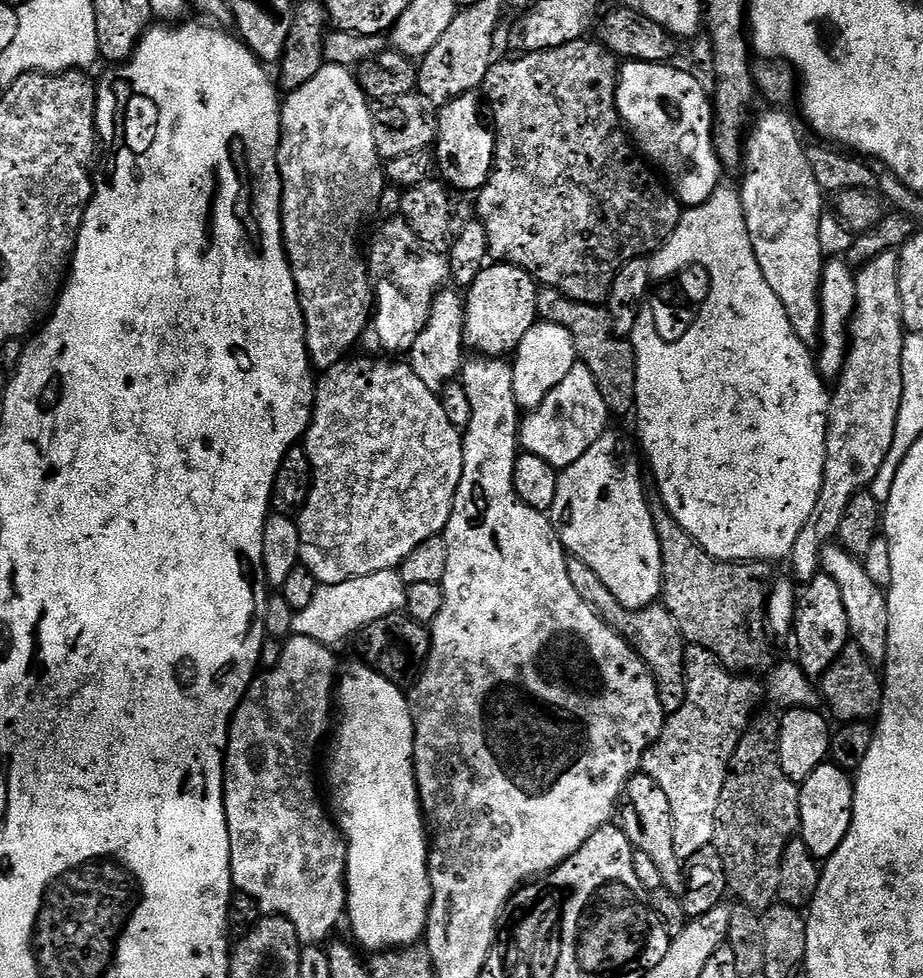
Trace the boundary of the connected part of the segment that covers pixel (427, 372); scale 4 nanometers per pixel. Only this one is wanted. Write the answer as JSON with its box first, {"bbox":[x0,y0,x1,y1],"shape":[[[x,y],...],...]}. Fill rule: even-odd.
{"bbox":[408,288,466,393],"shape":[[[444,288],[438,292],[430,307],[424,328],[416,336],[414,346],[408,353],[408,363],[415,374],[434,393],[439,393],[447,382],[453,381],[460,374],[466,358],[464,300],[458,295],[460,294],[452,288]]]}

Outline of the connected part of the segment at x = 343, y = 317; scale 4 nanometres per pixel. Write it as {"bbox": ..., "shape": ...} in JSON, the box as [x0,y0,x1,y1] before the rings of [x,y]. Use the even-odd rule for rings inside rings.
{"bbox":[278,63,386,370],"shape":[[[325,63],[306,86],[287,93],[283,97],[280,110],[280,149],[278,150],[278,170],[284,189],[280,195],[280,215],[284,226],[284,252],[288,256],[288,265],[292,267],[294,282],[298,290],[298,298],[302,306],[302,314],[306,322],[306,346],[308,356],[312,359],[312,367],[316,370],[332,368],[349,355],[348,352],[356,344],[356,339],[364,332],[364,319],[368,316],[368,299],[372,296],[370,281],[370,269],[366,263],[365,253],[360,253],[360,227],[368,215],[373,215],[376,204],[380,200],[382,190],[386,187],[386,172],[382,167],[382,158],[374,146],[374,130],[372,129],[373,105],[370,103],[364,91],[360,88],[357,73],[351,68],[343,68],[337,64]]]}

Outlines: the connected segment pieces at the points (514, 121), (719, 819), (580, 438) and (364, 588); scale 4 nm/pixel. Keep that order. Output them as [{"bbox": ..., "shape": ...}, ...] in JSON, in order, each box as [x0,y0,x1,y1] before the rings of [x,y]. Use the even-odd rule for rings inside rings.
[{"bbox":[474,38,682,305],"shape":[[[585,38],[570,42],[566,46],[547,48],[541,52],[526,52],[517,57],[517,60],[497,59],[490,66],[482,85],[482,93],[484,92],[485,96],[483,99],[486,104],[488,99],[488,104],[492,107],[490,124],[496,137],[496,160],[492,163],[490,178],[475,197],[474,212],[482,222],[482,226],[486,226],[489,257],[493,261],[513,264],[526,270],[537,285],[556,288],[562,294],[566,294],[566,298],[587,304],[603,305],[607,301],[608,291],[618,270],[622,270],[622,266],[633,260],[635,256],[647,257],[655,252],[668,241],[670,234],[674,234],[680,221],[682,205],[670,191],[669,185],[645,163],[625,129],[620,111],[616,108],[618,57],[609,48],[595,39]]]},{"bbox":[711,715,800,914],"shape":[[[757,715],[742,734],[728,764],[726,782],[722,786],[722,798],[718,798],[718,810],[714,818],[714,838],[711,842],[711,847],[716,848],[722,858],[728,892],[736,895],[743,907],[750,908],[757,914],[767,912],[777,903],[778,870],[782,854],[800,830],[800,785],[786,778],[782,770],[782,762],[778,758],[779,737],[780,722],[775,715],[773,717]]]},{"bbox":[518,362,610,470],"shape":[[[578,362],[572,367],[570,374],[566,374],[566,378],[562,378],[562,382],[558,382],[558,386],[550,390],[550,394],[546,394],[543,402],[523,417],[518,444],[523,451],[538,454],[538,458],[546,458],[546,462],[550,462],[558,470],[563,470],[578,462],[578,458],[582,458],[582,454],[586,454],[586,450],[590,450],[590,446],[598,442],[598,438],[609,427],[608,420],[610,421],[610,413],[606,402],[602,402],[602,394],[598,390],[594,374],[590,374],[585,364]]]},{"bbox":[292,568,408,646],"shape":[[[394,568],[378,570],[378,574],[366,574],[337,584],[320,584],[310,601],[310,606],[296,613],[292,631],[297,636],[305,636],[319,644],[337,646],[336,644],[342,643],[347,636],[355,637],[366,626],[370,626],[370,622],[378,622],[378,618],[386,618],[395,612],[404,612],[407,593],[408,585],[402,582],[399,571]]]}]

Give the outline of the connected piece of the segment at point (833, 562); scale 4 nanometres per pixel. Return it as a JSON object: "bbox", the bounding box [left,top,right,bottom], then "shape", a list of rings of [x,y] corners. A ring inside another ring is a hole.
{"bbox":[820,542,888,665],"shape":[[[836,542],[827,544],[822,550],[820,571],[834,578],[838,590],[842,590],[842,606],[846,606],[849,637],[873,665],[883,665],[888,656],[888,597],[885,589],[877,586],[870,574],[866,574],[863,563],[857,557],[851,556]]]}

